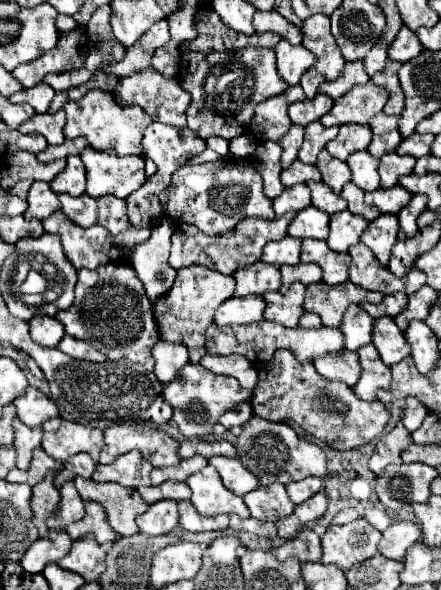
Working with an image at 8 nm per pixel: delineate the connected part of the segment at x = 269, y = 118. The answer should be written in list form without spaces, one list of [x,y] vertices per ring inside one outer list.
[[[301,85],[289,87],[285,93],[275,95],[267,101],[261,101],[255,107],[255,115],[251,119],[251,133],[259,141],[279,141],[291,127],[291,119],[287,115],[287,107],[295,101],[303,101],[305,93]]]

